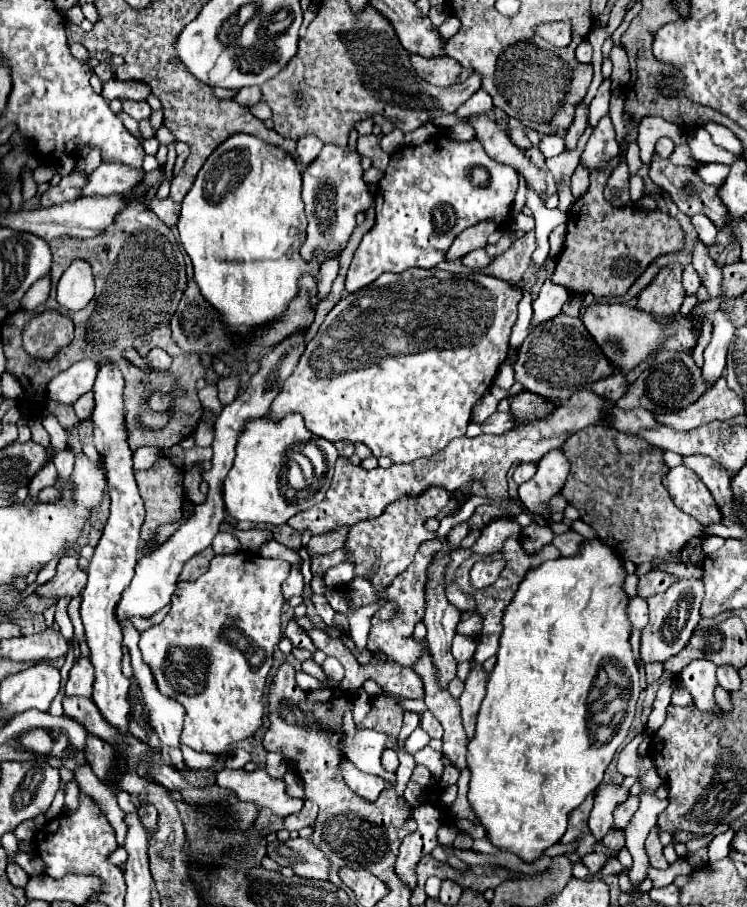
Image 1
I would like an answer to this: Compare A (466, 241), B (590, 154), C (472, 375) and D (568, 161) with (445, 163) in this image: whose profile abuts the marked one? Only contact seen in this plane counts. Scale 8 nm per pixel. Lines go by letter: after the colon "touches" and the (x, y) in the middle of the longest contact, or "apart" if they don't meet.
A: touches (466, 229)
B: apart
C: touches (393, 272)
D: apart

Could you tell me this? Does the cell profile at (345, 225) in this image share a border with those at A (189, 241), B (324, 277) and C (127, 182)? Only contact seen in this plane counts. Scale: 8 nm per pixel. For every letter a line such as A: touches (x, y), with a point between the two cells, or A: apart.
A: touches (304, 212)
B: touches (330, 258)
C: apart

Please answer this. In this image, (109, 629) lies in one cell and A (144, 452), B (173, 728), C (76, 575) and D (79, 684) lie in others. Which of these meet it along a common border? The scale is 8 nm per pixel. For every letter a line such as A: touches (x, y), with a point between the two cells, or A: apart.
A: touches (132, 462)
B: touches (121, 634)
C: touches (85, 584)
D: touches (94, 676)

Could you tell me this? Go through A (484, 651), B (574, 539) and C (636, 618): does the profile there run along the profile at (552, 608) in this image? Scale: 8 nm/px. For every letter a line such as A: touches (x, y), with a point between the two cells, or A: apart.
A: touches (499, 645)
B: touches (574, 555)
C: touches (627, 614)

